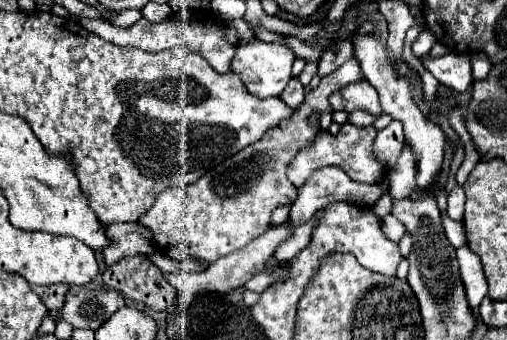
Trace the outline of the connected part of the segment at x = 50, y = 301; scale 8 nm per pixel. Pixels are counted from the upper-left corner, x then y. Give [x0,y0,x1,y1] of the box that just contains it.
[31,283,69,309]

